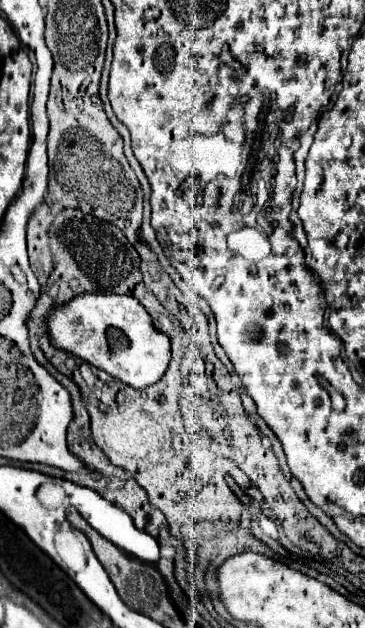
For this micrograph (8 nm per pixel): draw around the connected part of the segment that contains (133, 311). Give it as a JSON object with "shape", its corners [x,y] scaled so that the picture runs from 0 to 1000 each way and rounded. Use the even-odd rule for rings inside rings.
{"shape":[[[208,470],[175,486],[148,486],[148,492],[121,505],[121,518],[132,540],[153,556],[197,562],[373,619],[427,610],[449,597],[466,575],[466,540],[427,527],[405,495],[351,470]],[[312,537],[318,543],[307,543]]]}

